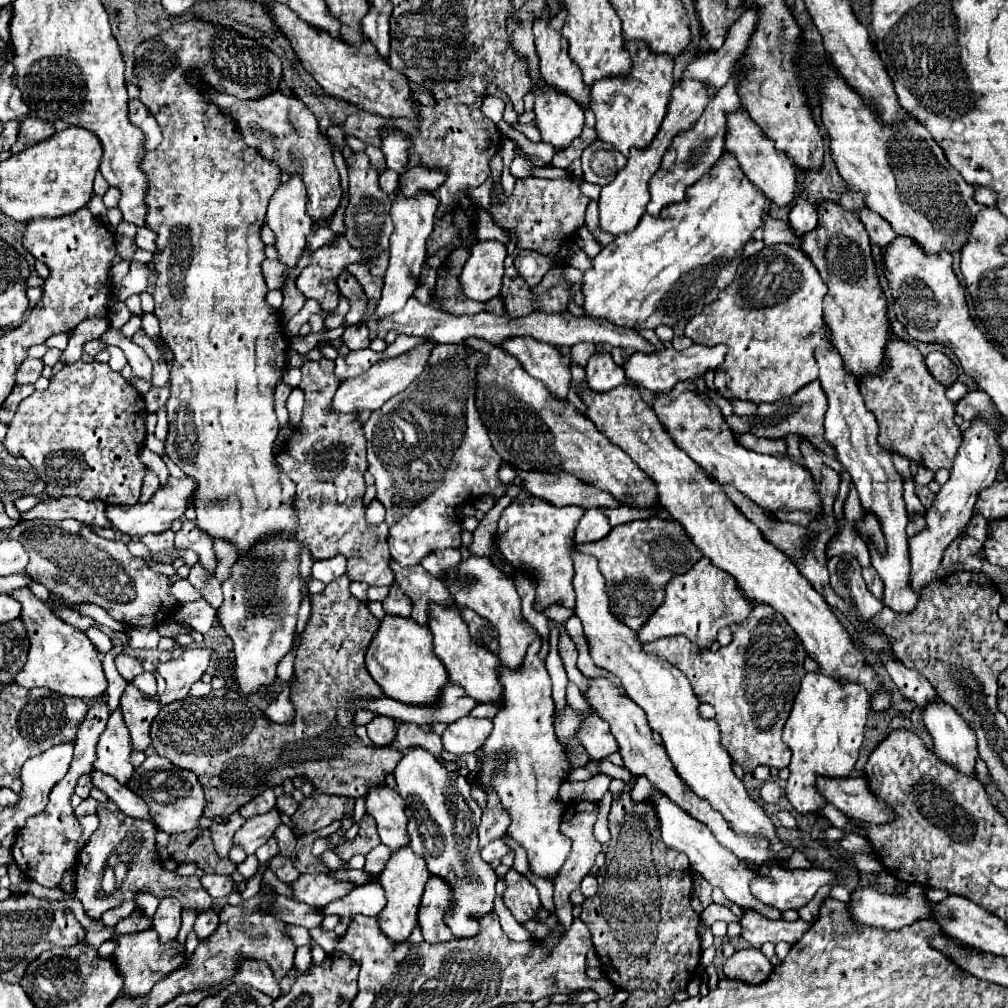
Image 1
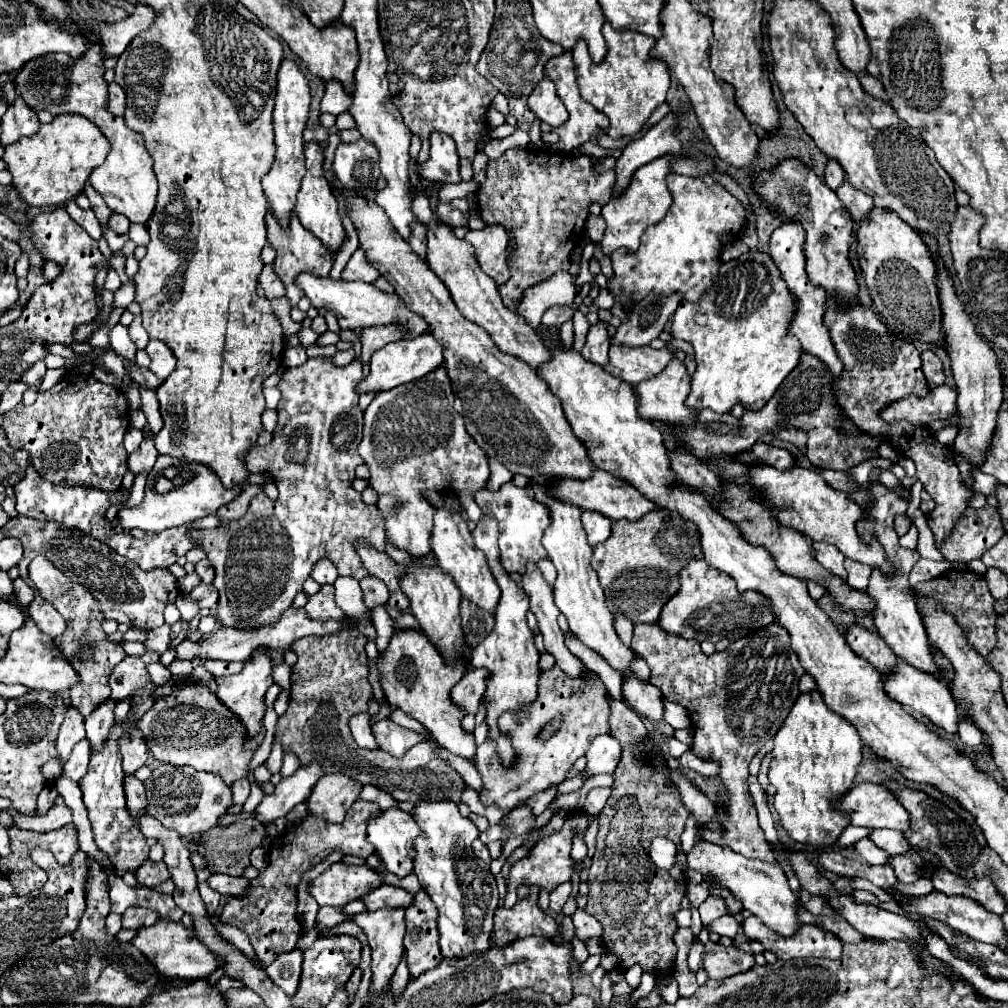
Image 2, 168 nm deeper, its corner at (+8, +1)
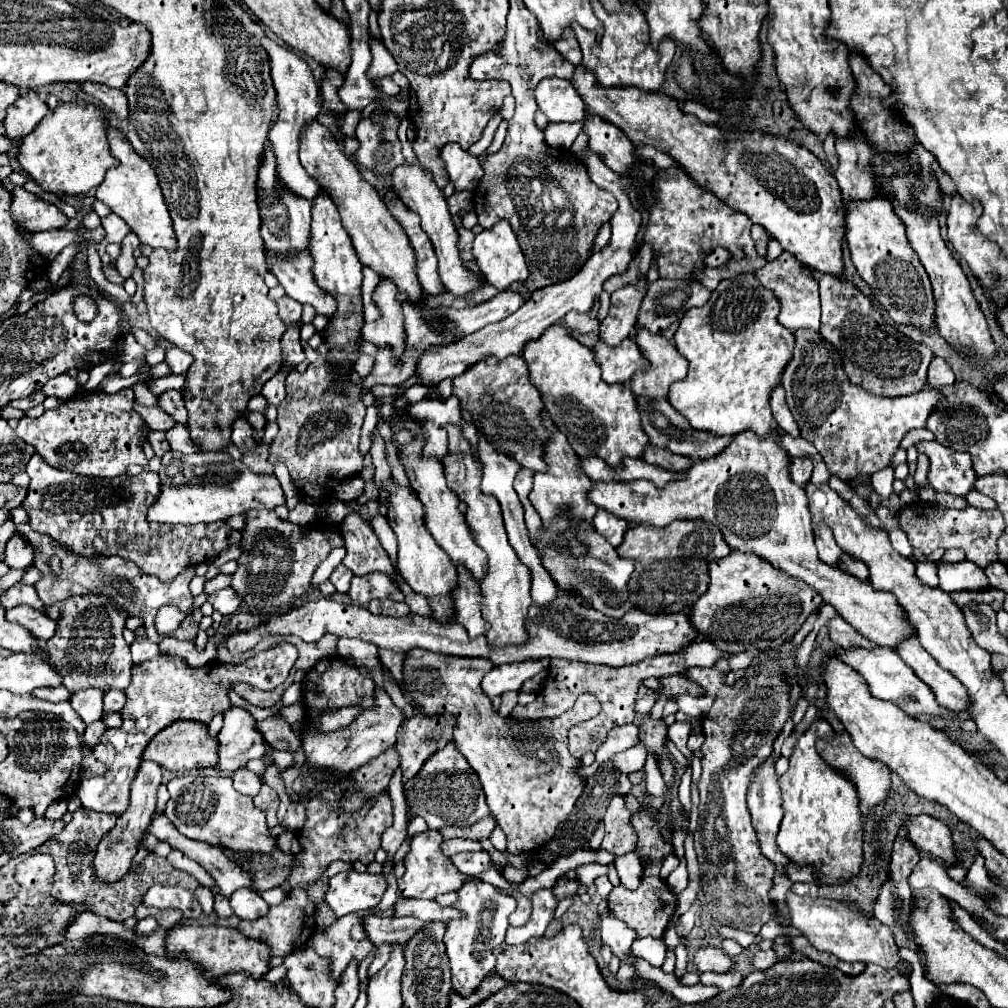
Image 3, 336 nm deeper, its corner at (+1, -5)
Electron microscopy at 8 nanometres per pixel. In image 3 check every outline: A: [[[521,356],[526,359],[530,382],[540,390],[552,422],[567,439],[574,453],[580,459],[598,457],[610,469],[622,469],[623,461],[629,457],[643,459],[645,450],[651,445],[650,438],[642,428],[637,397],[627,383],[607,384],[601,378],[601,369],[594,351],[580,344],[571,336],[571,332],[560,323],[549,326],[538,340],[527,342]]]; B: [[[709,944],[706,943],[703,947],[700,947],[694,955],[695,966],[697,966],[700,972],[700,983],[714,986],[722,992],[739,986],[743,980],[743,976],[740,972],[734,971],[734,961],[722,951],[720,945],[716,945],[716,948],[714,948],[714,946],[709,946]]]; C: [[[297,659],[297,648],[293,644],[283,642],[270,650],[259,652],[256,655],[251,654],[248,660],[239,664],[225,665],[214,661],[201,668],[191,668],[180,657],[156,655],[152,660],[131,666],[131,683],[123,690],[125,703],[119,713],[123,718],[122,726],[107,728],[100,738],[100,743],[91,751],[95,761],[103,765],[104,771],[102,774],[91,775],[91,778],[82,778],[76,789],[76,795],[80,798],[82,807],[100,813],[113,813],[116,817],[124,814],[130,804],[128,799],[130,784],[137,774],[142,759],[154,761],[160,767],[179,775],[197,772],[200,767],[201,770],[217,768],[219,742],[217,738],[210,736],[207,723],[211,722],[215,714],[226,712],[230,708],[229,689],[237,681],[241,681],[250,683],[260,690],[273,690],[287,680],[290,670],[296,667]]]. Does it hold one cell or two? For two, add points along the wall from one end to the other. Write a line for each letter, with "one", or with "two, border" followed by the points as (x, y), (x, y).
A: one
B: two, border (733, 970), (723, 973), (708, 971), (700, 973)
C: two, border (206, 723), (196, 719), (181, 718), (172, 721), (145, 746), (141, 755), (143, 758)

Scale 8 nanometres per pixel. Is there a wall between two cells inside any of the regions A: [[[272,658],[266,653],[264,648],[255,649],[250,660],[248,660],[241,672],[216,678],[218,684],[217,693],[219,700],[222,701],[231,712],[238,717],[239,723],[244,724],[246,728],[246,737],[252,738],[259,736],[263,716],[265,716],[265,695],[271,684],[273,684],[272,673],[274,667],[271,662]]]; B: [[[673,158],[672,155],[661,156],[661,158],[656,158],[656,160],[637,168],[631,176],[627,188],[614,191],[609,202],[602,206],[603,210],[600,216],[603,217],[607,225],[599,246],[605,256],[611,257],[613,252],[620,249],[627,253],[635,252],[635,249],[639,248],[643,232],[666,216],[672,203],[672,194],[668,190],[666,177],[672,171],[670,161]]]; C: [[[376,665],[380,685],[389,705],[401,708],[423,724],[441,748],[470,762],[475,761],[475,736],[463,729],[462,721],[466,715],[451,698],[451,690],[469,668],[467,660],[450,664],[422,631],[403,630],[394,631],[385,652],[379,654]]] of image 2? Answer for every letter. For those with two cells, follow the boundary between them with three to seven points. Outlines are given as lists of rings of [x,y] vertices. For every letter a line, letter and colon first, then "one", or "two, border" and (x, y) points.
A: one
B: one
C: one

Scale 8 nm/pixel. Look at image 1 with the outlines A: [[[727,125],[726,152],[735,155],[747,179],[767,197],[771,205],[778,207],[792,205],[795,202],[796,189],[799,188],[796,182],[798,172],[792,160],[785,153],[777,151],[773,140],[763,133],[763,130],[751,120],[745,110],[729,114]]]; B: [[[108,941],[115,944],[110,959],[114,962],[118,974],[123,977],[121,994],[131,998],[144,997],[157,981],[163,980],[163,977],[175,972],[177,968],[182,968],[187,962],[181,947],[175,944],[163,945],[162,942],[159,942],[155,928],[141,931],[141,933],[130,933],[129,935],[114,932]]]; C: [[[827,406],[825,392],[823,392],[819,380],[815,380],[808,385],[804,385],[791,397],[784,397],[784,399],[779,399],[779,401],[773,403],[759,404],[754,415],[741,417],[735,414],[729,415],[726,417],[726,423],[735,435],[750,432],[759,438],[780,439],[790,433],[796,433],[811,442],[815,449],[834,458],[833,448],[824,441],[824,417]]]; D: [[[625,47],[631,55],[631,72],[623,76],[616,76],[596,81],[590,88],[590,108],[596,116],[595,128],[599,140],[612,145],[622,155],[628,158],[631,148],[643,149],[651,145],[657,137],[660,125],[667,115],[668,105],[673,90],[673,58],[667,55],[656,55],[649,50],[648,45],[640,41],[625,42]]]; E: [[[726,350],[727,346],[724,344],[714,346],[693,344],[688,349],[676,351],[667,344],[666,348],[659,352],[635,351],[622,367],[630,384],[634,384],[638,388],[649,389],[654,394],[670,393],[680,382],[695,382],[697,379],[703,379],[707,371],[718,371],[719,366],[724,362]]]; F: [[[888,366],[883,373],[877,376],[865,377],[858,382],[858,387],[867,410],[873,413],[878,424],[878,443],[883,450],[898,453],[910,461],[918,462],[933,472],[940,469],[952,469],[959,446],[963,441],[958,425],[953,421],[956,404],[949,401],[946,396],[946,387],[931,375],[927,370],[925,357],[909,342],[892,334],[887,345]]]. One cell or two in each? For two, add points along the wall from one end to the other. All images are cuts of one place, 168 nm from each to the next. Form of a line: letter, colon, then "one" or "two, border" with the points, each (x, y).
A: one
B: one
C: one
D: one
E: one
F: one

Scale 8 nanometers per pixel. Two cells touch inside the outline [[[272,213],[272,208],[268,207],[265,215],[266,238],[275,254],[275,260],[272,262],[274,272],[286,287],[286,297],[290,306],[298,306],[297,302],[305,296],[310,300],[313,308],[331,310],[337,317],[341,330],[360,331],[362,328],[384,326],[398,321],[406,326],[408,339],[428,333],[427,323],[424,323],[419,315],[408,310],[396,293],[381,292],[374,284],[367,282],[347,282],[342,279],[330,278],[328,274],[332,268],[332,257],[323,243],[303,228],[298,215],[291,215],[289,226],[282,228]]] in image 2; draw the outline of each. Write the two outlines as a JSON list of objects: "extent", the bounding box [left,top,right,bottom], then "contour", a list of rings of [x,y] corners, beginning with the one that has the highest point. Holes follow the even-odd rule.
[{"extent":[265,207,332,307],"contour":[[[268,207],[265,215],[266,238],[267,242],[271,244],[275,254],[275,260],[272,262],[273,269],[275,274],[283,281],[284,287],[286,287],[286,297],[287,301],[289,301],[289,305],[292,307],[298,306],[297,302],[303,298],[304,293],[298,288],[298,285],[295,284],[297,275],[303,272],[309,272],[316,276],[328,276],[330,268],[332,268],[332,257],[328,254],[323,243],[319,241],[317,237],[311,235],[311,232],[303,228],[298,215],[291,215],[289,226],[282,228],[272,213],[272,208]]]},{"extent":[295,272,428,338],"contour":[[[303,272],[295,278],[295,284],[303,291],[304,296],[310,300],[313,308],[326,308],[337,317],[341,330],[362,330],[370,326],[384,326],[395,321],[404,324],[407,328],[406,337],[416,338],[428,333],[428,325],[420,319],[419,315],[408,310],[403,300],[396,293],[381,292],[374,284],[360,281],[345,281],[330,278],[330,276],[316,276],[309,272]]]}]

